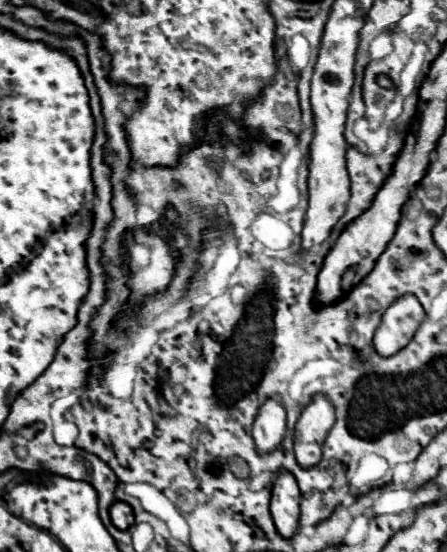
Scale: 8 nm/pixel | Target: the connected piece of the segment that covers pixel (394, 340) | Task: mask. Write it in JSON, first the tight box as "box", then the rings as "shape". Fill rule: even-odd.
{"box":[374,294,426,356],"shape":[[[410,294],[400,296],[400,298],[384,312],[382,324],[378,326],[378,330],[376,330],[376,334],[374,334],[376,352],[378,352],[380,356],[392,356],[392,354],[396,354],[400,348],[404,348],[404,346],[412,340],[412,336],[416,334],[420,322],[424,320],[424,316],[426,316],[426,314],[424,314],[424,308],[422,308],[422,304],[418,302],[416,296],[410,296]]]}

